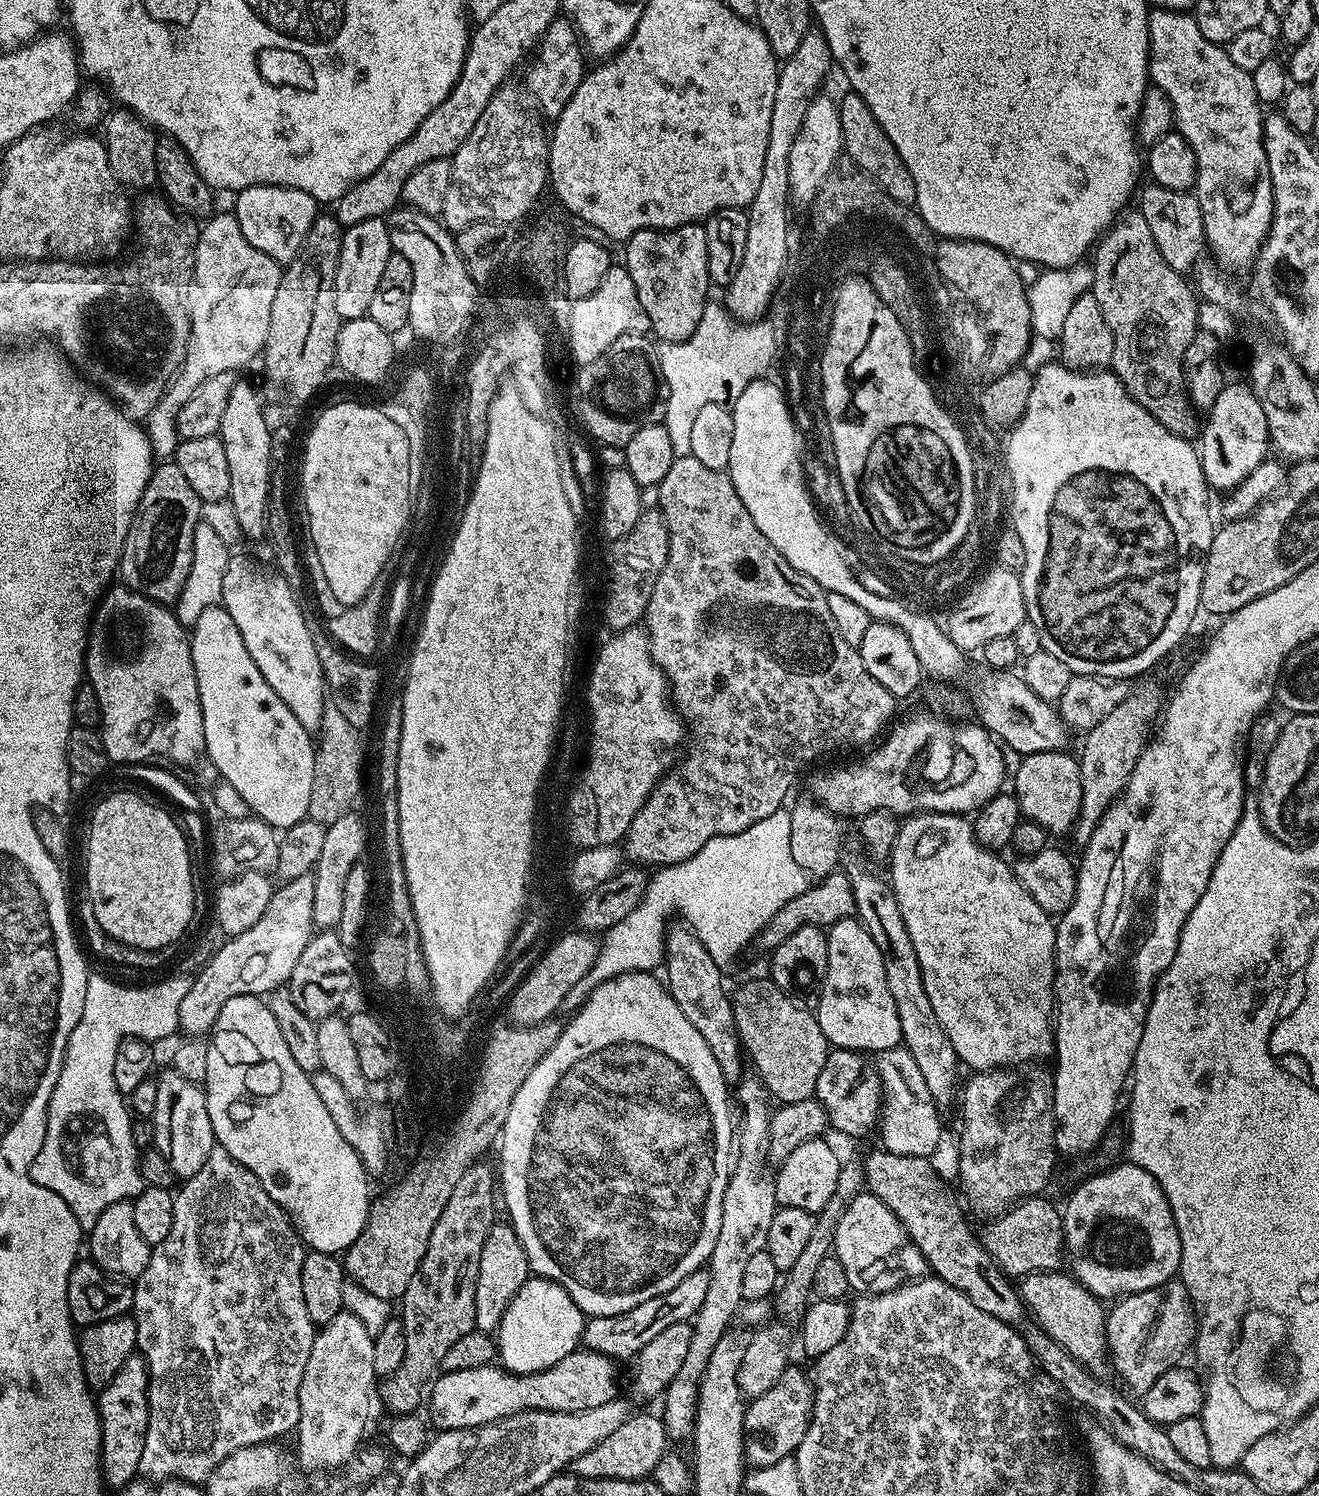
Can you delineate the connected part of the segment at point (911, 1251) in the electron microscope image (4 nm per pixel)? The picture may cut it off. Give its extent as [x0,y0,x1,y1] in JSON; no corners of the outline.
[833,1190,929,1296]

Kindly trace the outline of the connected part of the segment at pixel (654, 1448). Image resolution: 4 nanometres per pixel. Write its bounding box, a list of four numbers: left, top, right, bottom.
[570,1412,670,1480]

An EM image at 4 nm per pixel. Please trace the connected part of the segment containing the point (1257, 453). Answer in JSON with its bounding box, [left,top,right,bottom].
[1198,383,1270,490]

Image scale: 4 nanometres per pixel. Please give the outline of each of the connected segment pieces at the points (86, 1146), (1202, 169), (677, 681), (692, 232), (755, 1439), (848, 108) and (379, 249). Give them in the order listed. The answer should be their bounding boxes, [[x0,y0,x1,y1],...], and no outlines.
[[31,975,192,1230],[1148,8,1274,272],[622,454,898,866],[622,223,710,346],[744,1366,813,1469],[838,90,915,205],[334,216,393,321]]

